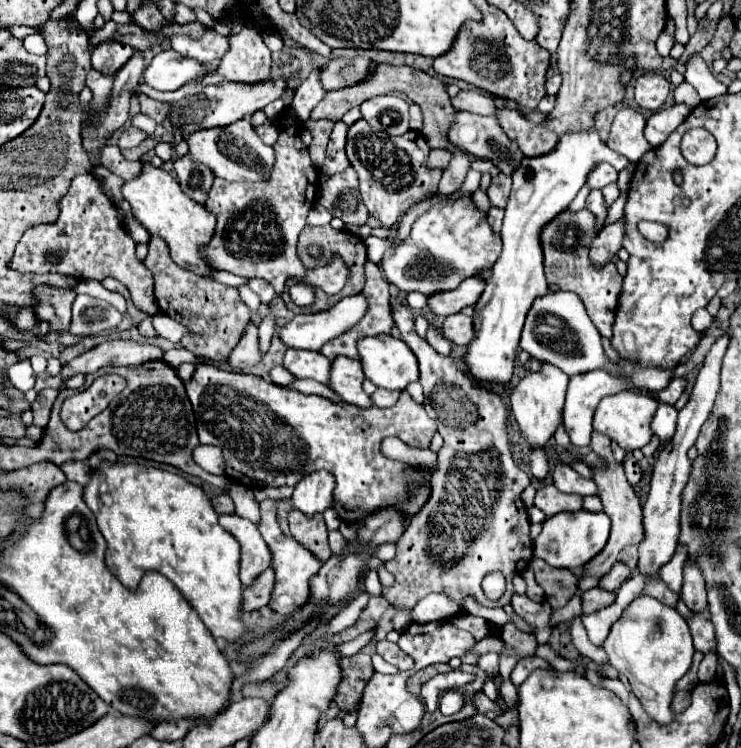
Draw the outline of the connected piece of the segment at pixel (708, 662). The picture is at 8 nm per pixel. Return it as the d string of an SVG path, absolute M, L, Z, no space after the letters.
M709 652L703 660L701 660L701 664L699 664L699 670L697 670L697 674L699 674L699 680L701 682L711 682L713 678L715 678L715 668L717 668L717 652Z

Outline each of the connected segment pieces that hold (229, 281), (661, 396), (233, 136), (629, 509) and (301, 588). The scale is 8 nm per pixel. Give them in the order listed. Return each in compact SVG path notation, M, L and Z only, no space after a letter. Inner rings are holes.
M217 270L217 272L213 274L213 278L215 278L217 282L221 282L221 284L227 284L227 286L233 286L233 288L247 286L247 282L249 282L249 280L245 280L245 278L239 278L239 276L235 276L235 274L221 272L221 270Z
M673 378L673 382L671 382L665 390L661 390L661 392L657 394L657 400L675 406L675 402L677 402L679 396L683 394L685 386L687 386L687 378Z
M247 118L233 122L233 126L225 126L223 130L199 130L191 136L183 134L183 138L189 142L189 154L193 160L207 164L217 178L223 178L227 182L261 182L269 180L271 176L275 152L271 146L261 142Z
M593 432L589 446L591 446L591 452L595 452L605 462L605 468L603 470L591 468L591 472L593 472L593 480L599 486L599 498L603 502L603 510L611 518L611 536L609 536L609 542L607 542L605 550L597 558L593 558L593 562L585 564L583 576L603 576L617 562L617 554L621 552L621 548L643 542L643 538L645 538L645 530L643 530L643 508L641 508L641 502L635 496L633 488L629 486L629 482L625 478L625 472L623 472L621 462L617 462L613 458L611 440L605 434L601 434L601 432Z
M265 500L261 502L261 524L259 530L263 534L263 540L271 546L271 554L273 554L273 568L275 568L275 590L271 596L271 608L275 614L279 616L291 616L297 610L301 610L301 606L305 606L311 598L311 588L309 588L309 580L321 570L323 562L317 560L305 546L301 546L293 536L285 536L279 530L279 524L275 520L275 500Z

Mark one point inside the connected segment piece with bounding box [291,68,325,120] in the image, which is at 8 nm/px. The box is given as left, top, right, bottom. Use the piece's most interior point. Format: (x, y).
(309, 93)

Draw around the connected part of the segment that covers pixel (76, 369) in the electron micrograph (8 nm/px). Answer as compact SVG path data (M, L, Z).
M105 340L93 350L67 362L61 370L61 380L69 380L75 374L93 374L103 366L137 366L149 360L161 360L163 350L157 344L139 344L123 340Z

